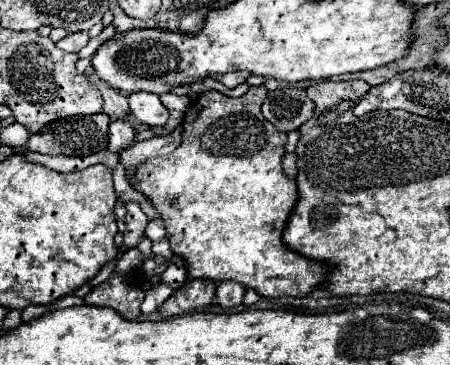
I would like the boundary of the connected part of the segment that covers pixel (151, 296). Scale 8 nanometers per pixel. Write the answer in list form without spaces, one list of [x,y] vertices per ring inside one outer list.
[[[157,284],[155,288],[151,288],[151,290],[147,292],[147,296],[145,296],[143,304],[141,304],[141,312],[143,312],[143,314],[153,314],[153,312],[159,308],[159,304],[163,304],[171,294],[173,294],[173,288],[171,288],[171,286],[167,286],[167,284]]]

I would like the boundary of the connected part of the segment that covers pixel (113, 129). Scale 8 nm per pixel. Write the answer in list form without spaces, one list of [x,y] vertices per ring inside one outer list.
[[[113,122],[109,126],[109,150],[121,152],[123,148],[131,146],[133,136],[135,136],[135,130],[129,122]]]

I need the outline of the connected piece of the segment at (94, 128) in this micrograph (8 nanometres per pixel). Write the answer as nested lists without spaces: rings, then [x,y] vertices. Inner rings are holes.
[[[91,114],[91,116],[71,116],[71,118],[61,118],[55,122],[49,122],[43,132],[33,132],[29,134],[29,140],[23,148],[39,154],[49,154],[49,156],[87,156],[99,150],[107,148],[107,126],[109,118],[105,114]]]

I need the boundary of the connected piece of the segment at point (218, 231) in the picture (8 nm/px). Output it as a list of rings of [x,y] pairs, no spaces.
[[[253,86],[241,98],[229,98],[217,90],[203,92],[197,96],[197,108],[191,106],[185,112],[181,144],[171,154],[139,164],[135,174],[127,176],[127,180],[151,200],[163,220],[169,222],[169,236],[175,236],[175,254],[183,258],[189,278],[207,278],[215,282],[235,280],[243,284],[243,288],[253,288],[257,294],[273,298],[303,296],[325,280],[323,274],[327,266],[291,252],[281,242],[281,230],[297,202],[297,188],[295,180],[287,178],[281,168],[287,134],[273,128],[261,114],[265,96],[265,86]]]

